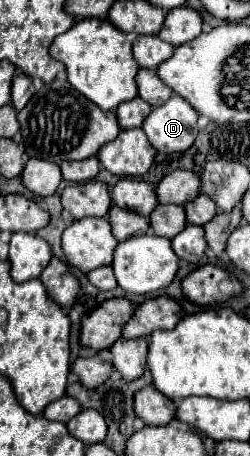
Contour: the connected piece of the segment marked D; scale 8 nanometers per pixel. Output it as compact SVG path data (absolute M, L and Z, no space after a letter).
M174 94L166 104L154 108L142 122L142 130L156 152L174 154L184 152L192 146L198 136L196 130L198 114L190 110L190 104Z

